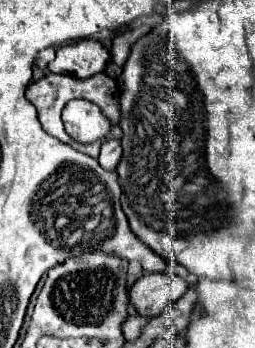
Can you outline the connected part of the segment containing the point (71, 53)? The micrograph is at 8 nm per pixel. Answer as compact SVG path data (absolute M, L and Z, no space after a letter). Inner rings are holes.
M89 38L89 40L79 40L75 44L61 46L57 50L57 58L49 62L49 70L83 80L103 72L109 60L111 60L109 50L101 42Z

